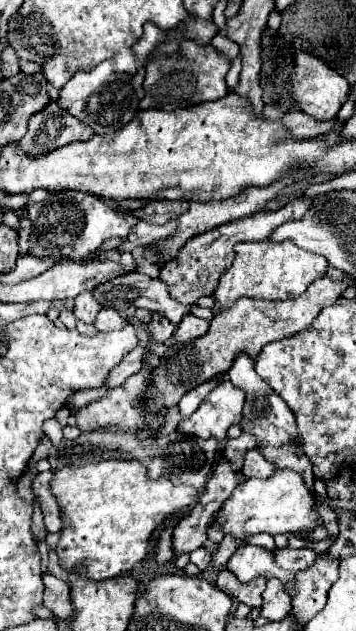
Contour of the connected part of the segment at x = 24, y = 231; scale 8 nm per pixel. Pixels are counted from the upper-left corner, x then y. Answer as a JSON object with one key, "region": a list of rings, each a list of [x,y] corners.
{"region":[[[20,218],[20,228],[18,228],[18,240],[20,240],[20,252],[28,252],[30,249],[30,232],[32,224],[28,218]]]}

